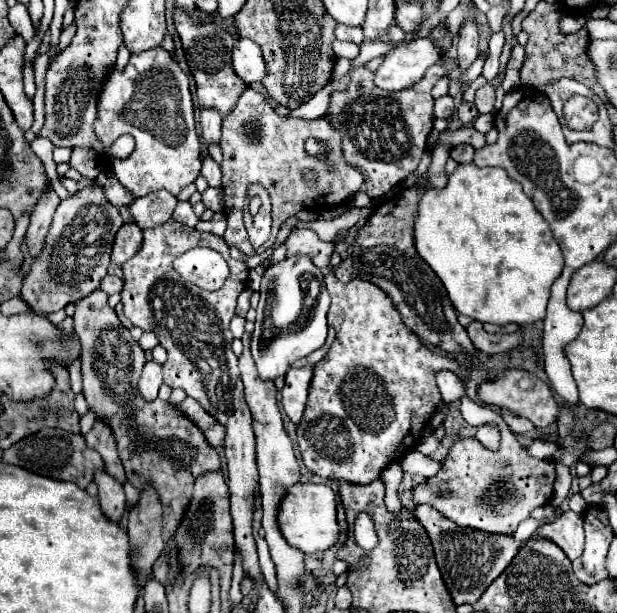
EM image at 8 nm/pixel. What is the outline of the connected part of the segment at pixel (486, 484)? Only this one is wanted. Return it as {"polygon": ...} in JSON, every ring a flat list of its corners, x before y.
{"polygon":[[503,420,497,426,501,432,497,450,485,448,477,438,455,442,443,460,443,468,413,488,413,502,433,506,457,526,505,536,513,536,533,508,549,504,555,494,555,460,533,458]]}

